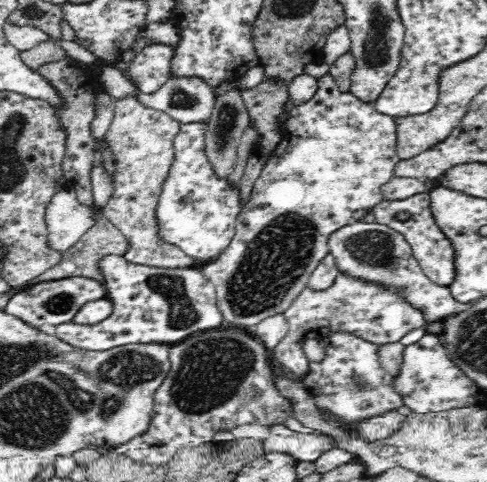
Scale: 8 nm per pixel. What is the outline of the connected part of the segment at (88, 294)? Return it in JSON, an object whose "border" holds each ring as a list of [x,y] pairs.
{"border":[[[84,276],[49,280],[30,285],[15,295],[5,306],[6,313],[22,319],[26,326],[39,327],[43,324],[56,325],[70,322],[74,315],[86,304],[93,300],[100,300],[106,296],[106,287],[101,282]]]}

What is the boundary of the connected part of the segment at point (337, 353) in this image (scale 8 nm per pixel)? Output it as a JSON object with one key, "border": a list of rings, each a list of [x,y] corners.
{"border":[[[338,330],[325,339],[324,359],[308,362],[310,368],[304,378],[297,378],[283,365],[280,366],[280,371],[290,379],[300,381],[305,390],[312,394],[315,406],[319,410],[337,418],[338,426],[348,429],[352,437],[358,437],[358,431],[354,431],[354,426],[358,422],[382,416],[386,412],[405,406],[400,394],[394,389],[394,377],[381,367],[378,360],[378,346],[379,344],[366,342],[353,334]]]}

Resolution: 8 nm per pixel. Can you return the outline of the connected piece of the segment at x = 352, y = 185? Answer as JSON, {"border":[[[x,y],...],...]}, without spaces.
{"border":[[[329,74],[318,78],[318,88],[316,88],[316,94],[306,100],[304,104],[296,107],[294,112],[287,118],[284,124],[284,132],[282,140],[274,150],[272,156],[266,160],[264,168],[261,170],[261,174],[254,184],[250,198],[248,202],[243,206],[241,213],[236,219],[236,227],[234,238],[228,248],[219,254],[216,259],[205,262],[200,265],[200,269],[204,276],[214,284],[217,290],[217,305],[218,309],[222,311],[224,322],[227,322],[230,327],[240,328],[245,331],[251,331],[256,324],[260,324],[265,318],[270,318],[274,314],[283,314],[290,304],[296,300],[296,296],[306,288],[308,279],[317,266],[322,262],[322,258],[326,258],[326,254],[329,252],[328,236],[332,232],[336,232],[338,228],[342,228],[354,222],[353,215],[360,210],[370,210],[374,208],[379,202],[384,201],[382,194],[382,186],[387,184],[394,176],[393,172],[396,164],[400,160],[397,155],[397,128],[395,124],[395,118],[388,115],[383,115],[374,108],[373,103],[366,102],[354,97],[350,91],[342,92],[338,88],[336,81]]]}

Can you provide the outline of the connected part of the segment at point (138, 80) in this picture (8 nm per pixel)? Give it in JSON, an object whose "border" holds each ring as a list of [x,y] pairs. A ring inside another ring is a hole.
{"border":[[[149,43],[138,55],[134,55],[129,63],[117,60],[113,66],[121,72],[125,70],[138,90],[152,94],[160,90],[167,81],[174,52],[171,46]]]}

